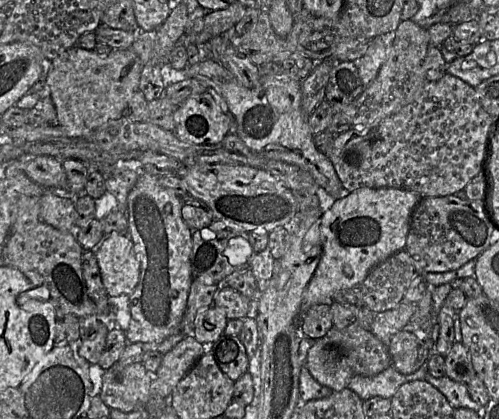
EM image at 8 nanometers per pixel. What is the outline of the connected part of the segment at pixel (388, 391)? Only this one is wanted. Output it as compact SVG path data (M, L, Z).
M427 362L415 372L406 375L397 371L393 365L390 365L375 376L353 376L347 388L355 392L363 401L372 397L392 399L402 384L414 380L424 380L427 373Z

